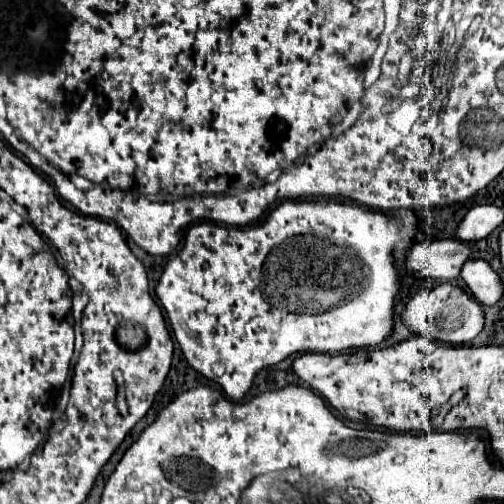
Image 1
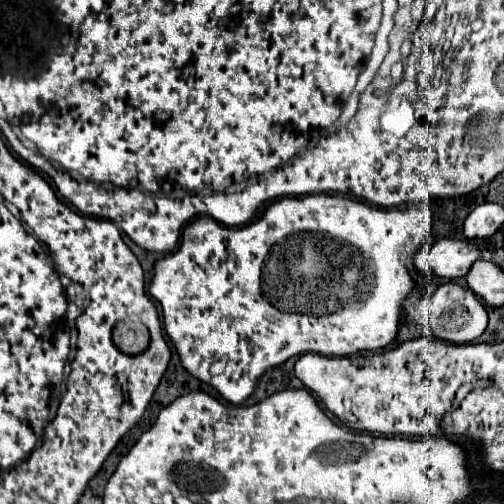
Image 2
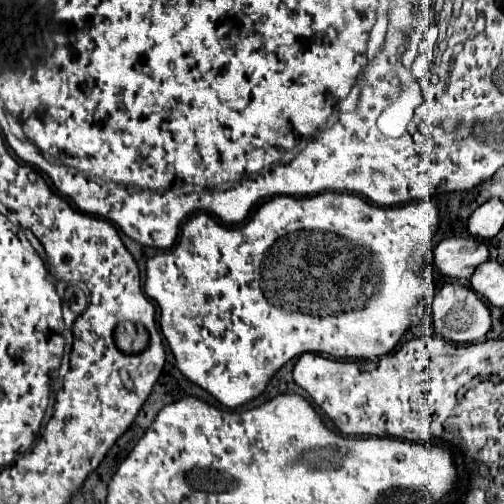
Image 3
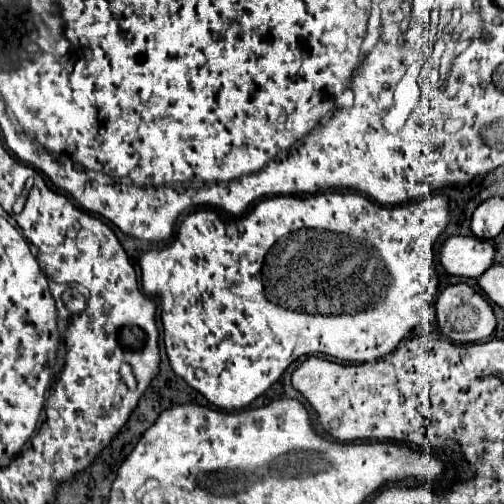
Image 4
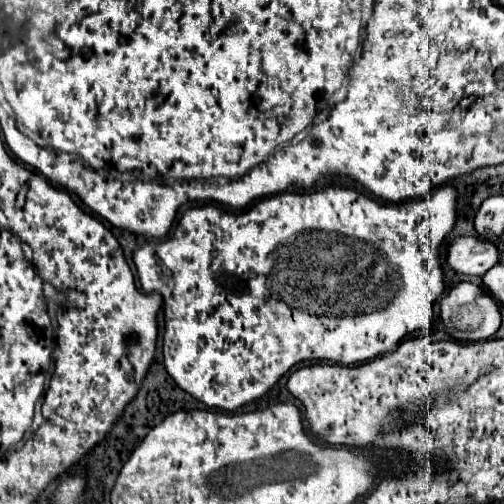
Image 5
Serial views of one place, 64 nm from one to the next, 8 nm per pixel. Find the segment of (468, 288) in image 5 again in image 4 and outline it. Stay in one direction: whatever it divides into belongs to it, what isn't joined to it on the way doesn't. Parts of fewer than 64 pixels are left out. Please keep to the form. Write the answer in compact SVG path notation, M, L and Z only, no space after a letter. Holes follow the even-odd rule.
M466 282L448 286L440 292L440 296L436 300L436 320L438 320L440 334L446 336L448 340L460 342L460 344L484 340L484 338L492 336L492 332L496 328L496 316L492 312L492 306L484 300L484 296L480 292L470 288Z

